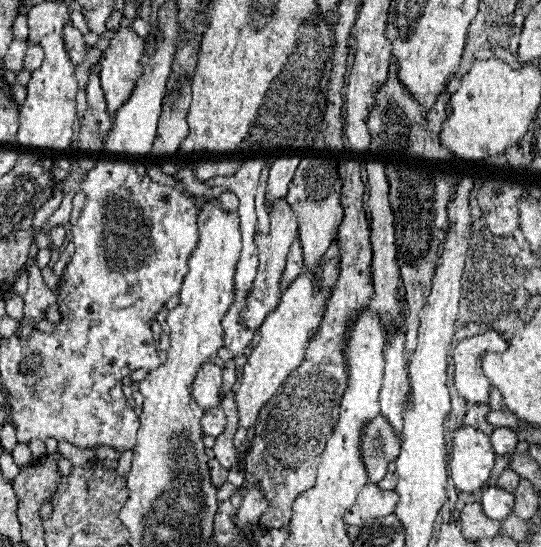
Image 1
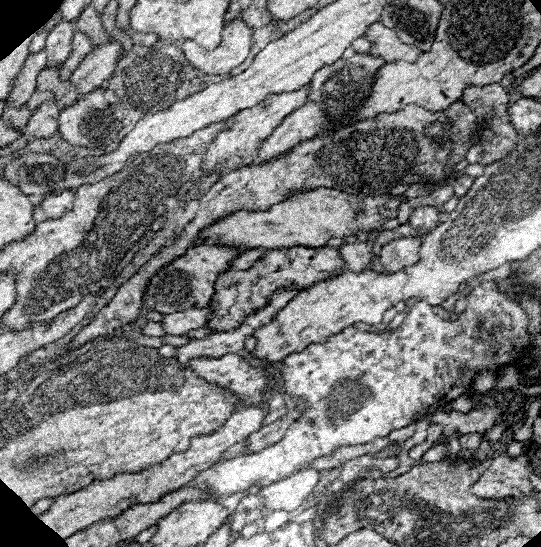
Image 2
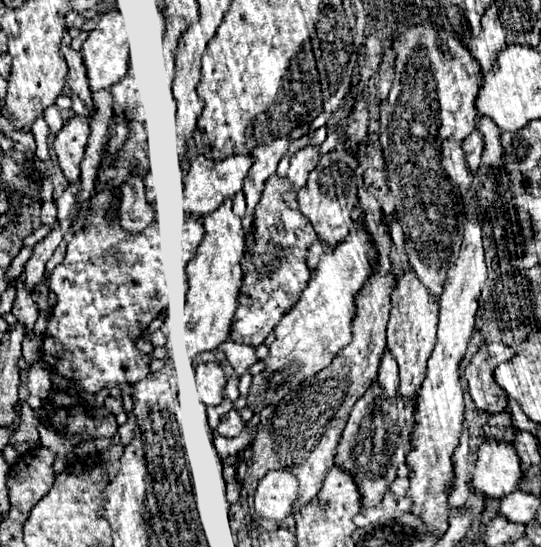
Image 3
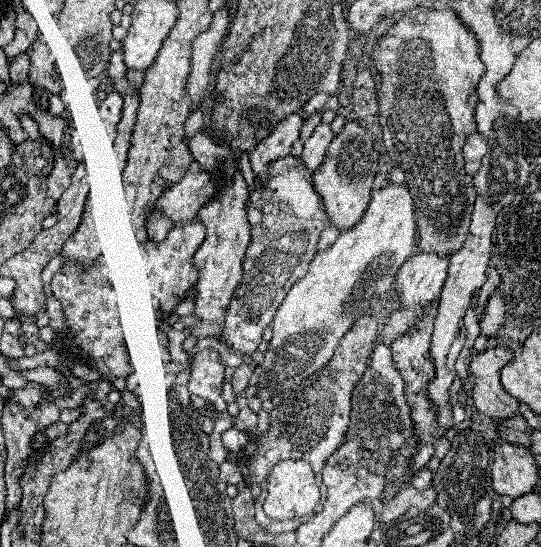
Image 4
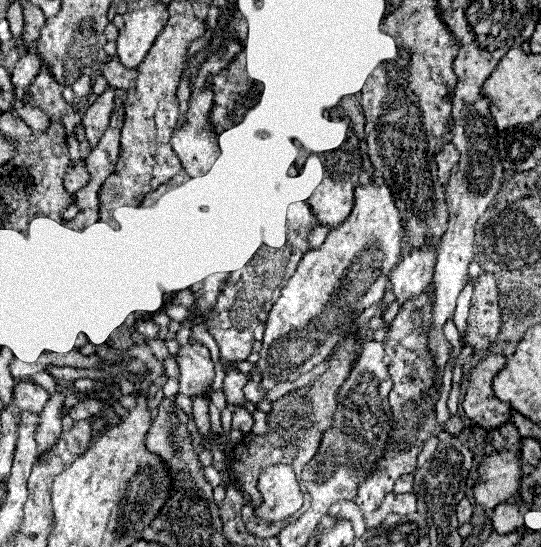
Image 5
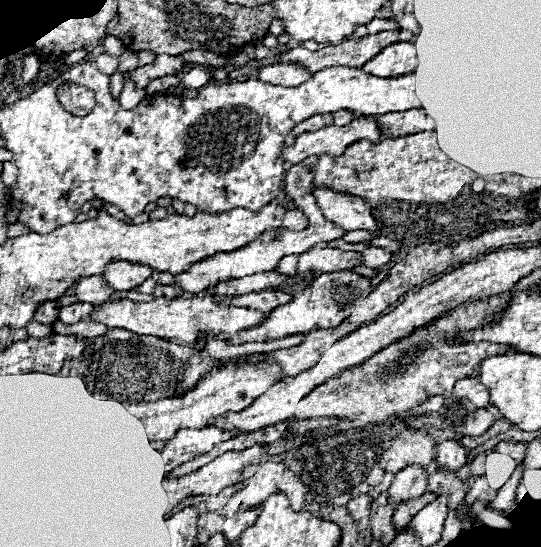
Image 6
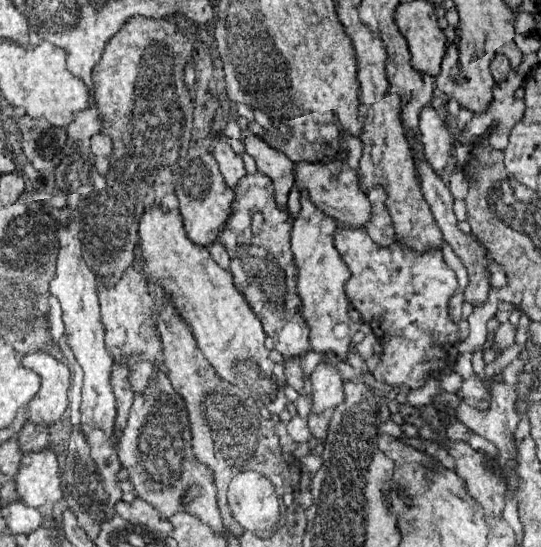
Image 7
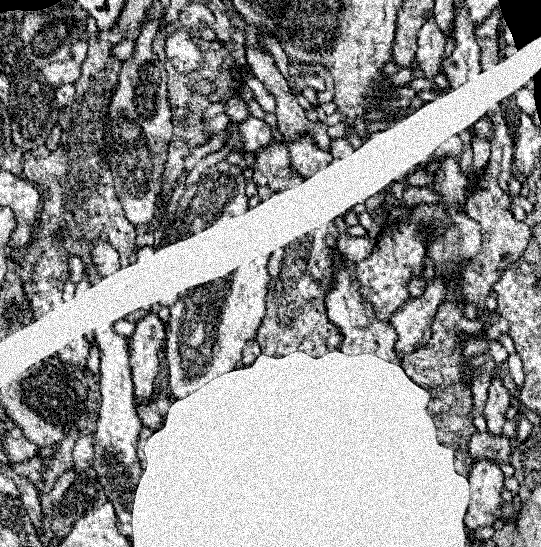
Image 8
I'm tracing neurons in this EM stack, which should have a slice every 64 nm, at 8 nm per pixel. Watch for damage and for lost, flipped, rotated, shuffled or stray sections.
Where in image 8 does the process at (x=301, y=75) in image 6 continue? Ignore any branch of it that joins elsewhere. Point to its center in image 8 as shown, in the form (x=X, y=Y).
(x=498, y=398)

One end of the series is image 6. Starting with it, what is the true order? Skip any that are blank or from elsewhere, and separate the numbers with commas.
6, 1, 2, 3, 7, 4, 5, 8

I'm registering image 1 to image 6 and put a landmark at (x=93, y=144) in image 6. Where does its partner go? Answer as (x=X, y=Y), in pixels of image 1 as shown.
(x=76, y=367)

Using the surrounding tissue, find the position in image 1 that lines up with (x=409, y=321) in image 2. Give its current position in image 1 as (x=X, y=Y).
(x=148, y=344)

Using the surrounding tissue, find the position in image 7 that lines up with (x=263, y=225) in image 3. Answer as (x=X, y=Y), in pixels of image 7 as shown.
(x=272, y=231)

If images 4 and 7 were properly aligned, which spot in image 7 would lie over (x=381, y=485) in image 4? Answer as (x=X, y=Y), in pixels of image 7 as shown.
(x=165, y=496)

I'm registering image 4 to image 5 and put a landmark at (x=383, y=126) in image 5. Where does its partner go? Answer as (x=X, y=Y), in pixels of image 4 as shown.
(x=403, y=120)

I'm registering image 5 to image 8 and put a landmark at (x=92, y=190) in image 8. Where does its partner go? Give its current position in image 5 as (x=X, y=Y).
(x=411, y=390)

